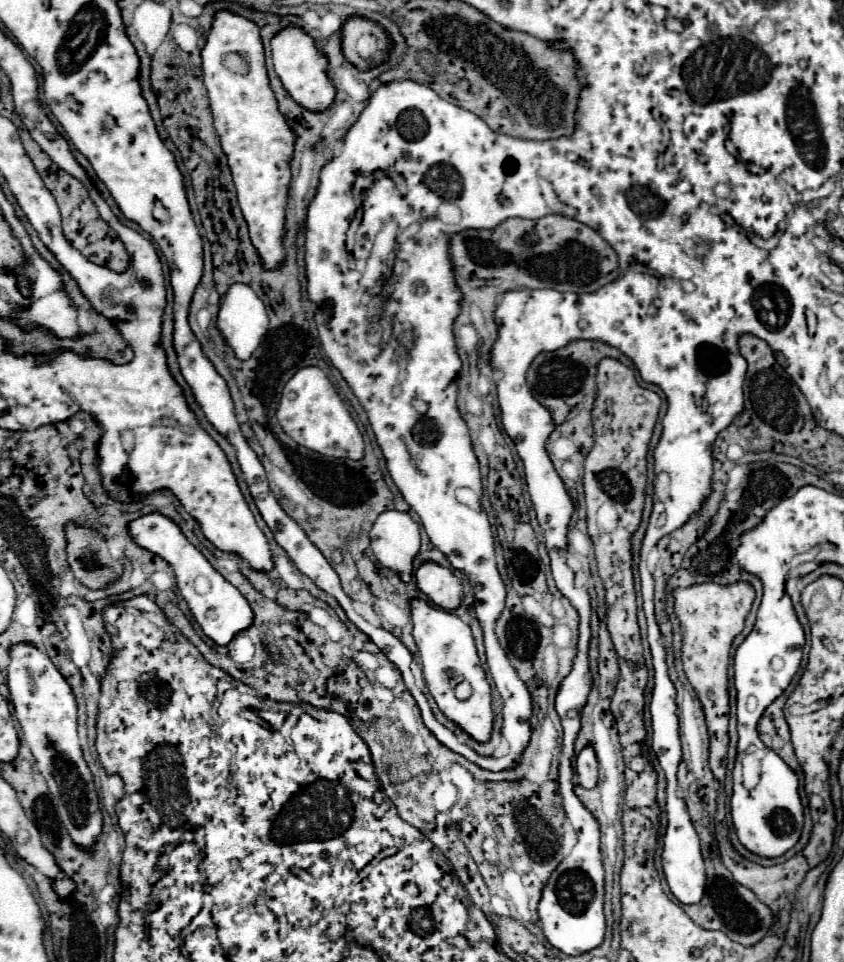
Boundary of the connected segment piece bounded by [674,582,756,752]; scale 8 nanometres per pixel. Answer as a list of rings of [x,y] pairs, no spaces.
[[[748,582],[734,584],[702,584],[696,588],[684,588],[684,608],[680,612],[680,590],[676,596],[676,614],[684,630],[682,642],[682,664],[686,678],[698,692],[698,698],[704,706],[708,734],[710,734],[710,752],[722,752],[720,742],[730,742],[728,738],[728,662],[732,640],[742,632],[744,620],[752,608],[756,592]]]

